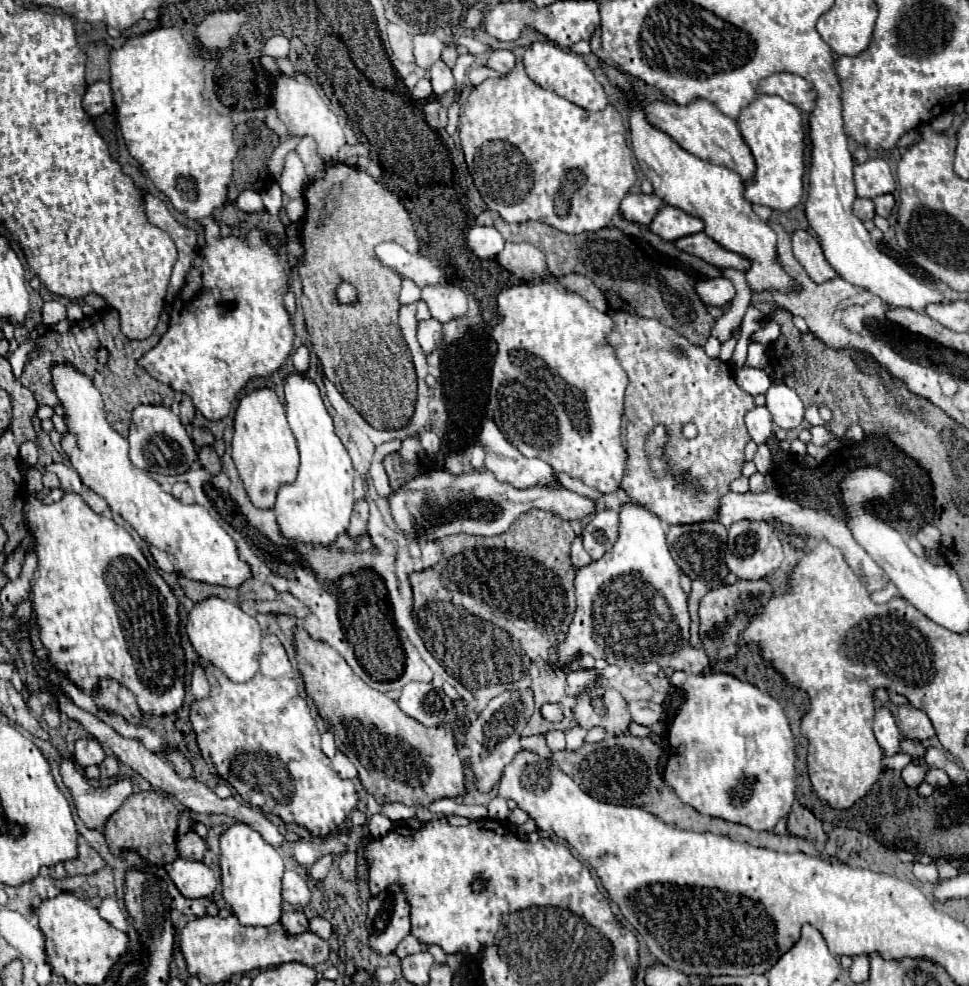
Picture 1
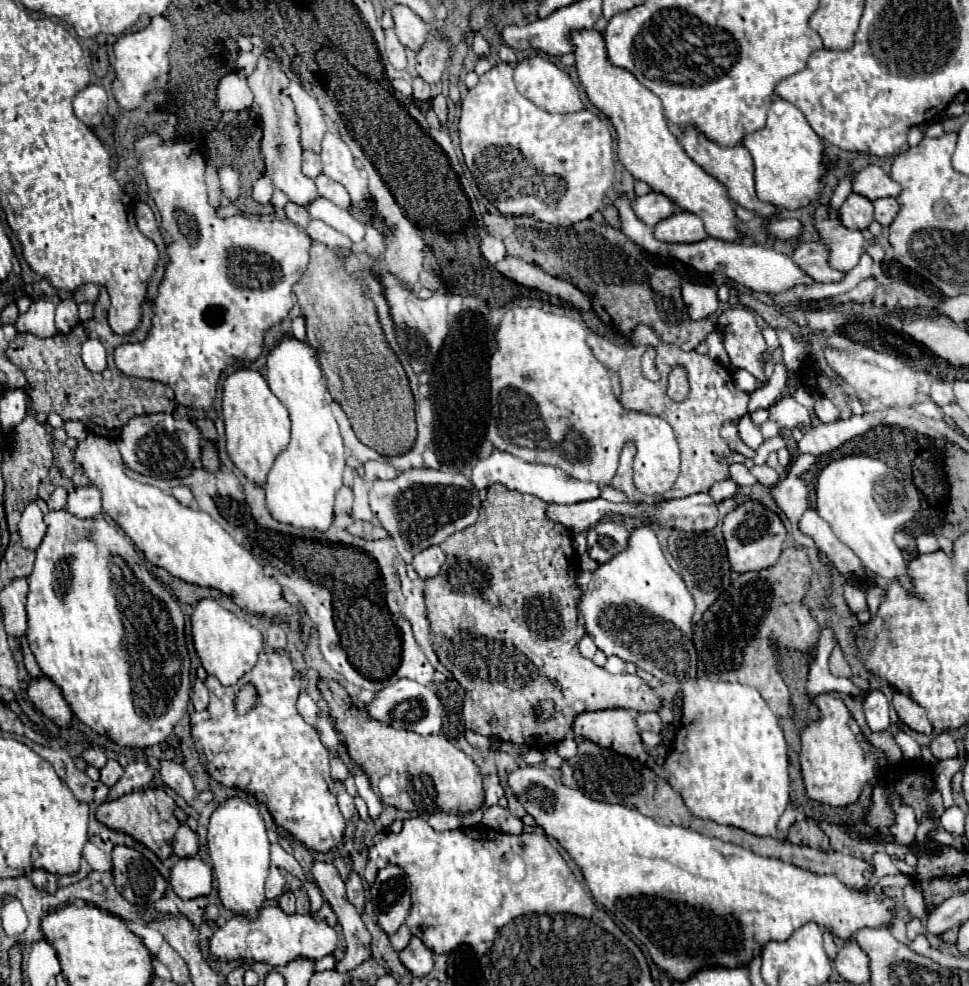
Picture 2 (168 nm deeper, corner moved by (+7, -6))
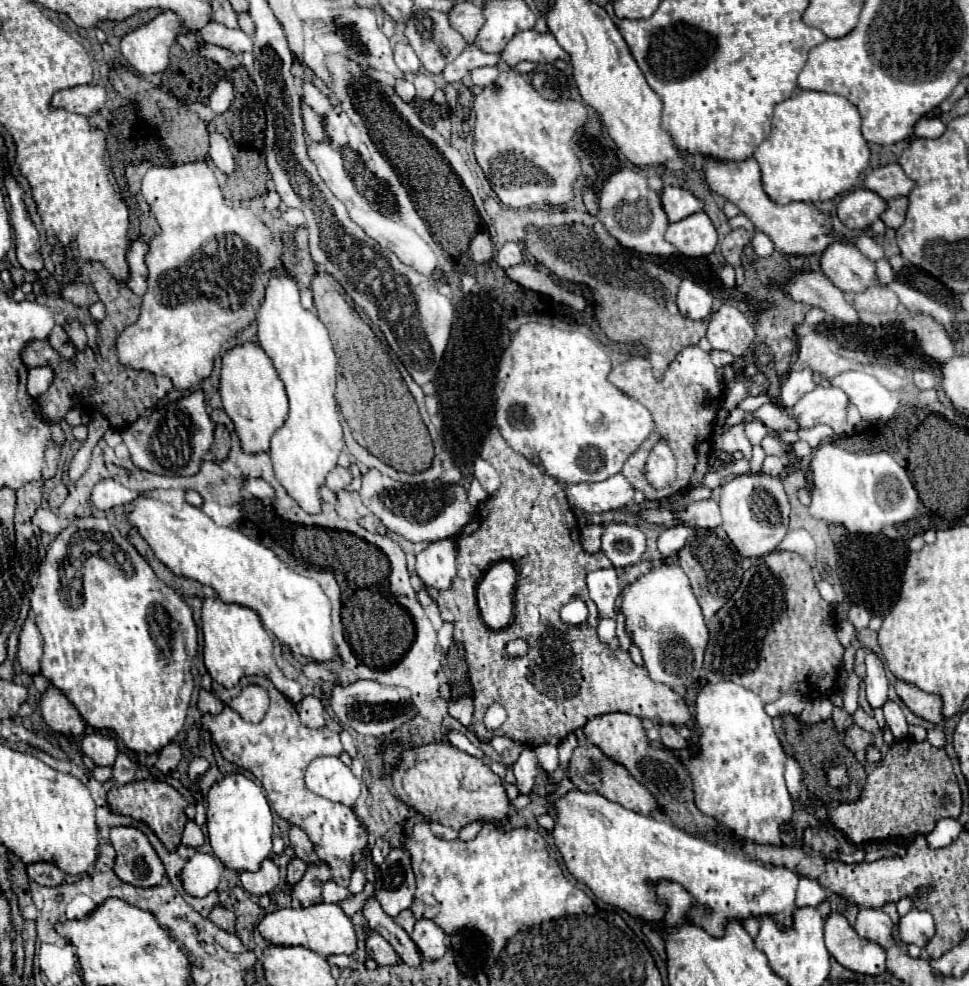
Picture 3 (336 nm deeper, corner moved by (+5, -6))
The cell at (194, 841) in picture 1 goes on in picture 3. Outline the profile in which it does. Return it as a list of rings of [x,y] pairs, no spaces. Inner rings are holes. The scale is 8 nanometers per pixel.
[[[193,820],[187,822],[187,826],[185,826],[185,830],[183,830],[181,842],[187,844],[187,846],[193,846],[193,848],[197,848],[197,846],[201,846],[201,844],[205,842],[205,836],[203,836],[201,828],[199,828]]]

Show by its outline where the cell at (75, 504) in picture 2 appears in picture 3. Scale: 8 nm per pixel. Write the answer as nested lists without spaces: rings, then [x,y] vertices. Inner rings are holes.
[[[103,478],[101,482],[95,484],[95,488],[91,492],[91,504],[99,510],[111,510],[115,506],[127,506],[129,502],[137,500],[139,496],[143,496],[143,494],[117,484],[113,478]]]

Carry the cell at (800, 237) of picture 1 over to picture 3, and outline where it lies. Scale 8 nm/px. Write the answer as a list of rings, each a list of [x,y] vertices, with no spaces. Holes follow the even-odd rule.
[[[835,242],[821,254],[821,270],[847,294],[865,292],[869,286],[877,284],[875,262],[847,242]]]

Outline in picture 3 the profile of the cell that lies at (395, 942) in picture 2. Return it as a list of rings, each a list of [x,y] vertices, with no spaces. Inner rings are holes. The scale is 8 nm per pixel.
[[[407,908],[403,912],[399,912],[399,916],[395,918],[395,922],[405,930],[405,932],[413,932],[413,926],[415,926],[415,918],[413,918],[413,912]]]

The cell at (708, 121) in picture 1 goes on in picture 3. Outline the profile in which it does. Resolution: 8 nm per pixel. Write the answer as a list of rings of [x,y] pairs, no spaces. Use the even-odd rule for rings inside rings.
[[[703,158],[705,182],[713,192],[731,200],[759,232],[765,232],[773,242],[777,252],[787,256],[809,256],[821,254],[829,244],[835,242],[833,236],[833,220],[827,212],[819,210],[811,202],[797,202],[797,204],[775,204],[763,190],[761,170],[755,158],[747,158],[741,162],[719,162],[713,158]]]

